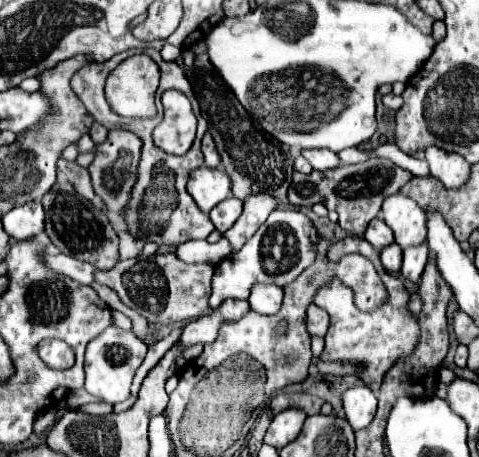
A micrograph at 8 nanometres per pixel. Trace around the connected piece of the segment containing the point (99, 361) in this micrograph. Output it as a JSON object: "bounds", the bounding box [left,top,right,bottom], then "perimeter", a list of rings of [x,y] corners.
{"bounds":[84,326,148,404],"perimeter":[[[118,326],[106,328],[106,332],[96,336],[86,348],[86,362],[84,362],[86,392],[104,402],[112,402],[112,404],[124,402],[130,396],[134,372],[142,364],[146,350],[148,350],[148,346],[140,338],[136,338],[132,330],[122,330]]]}

